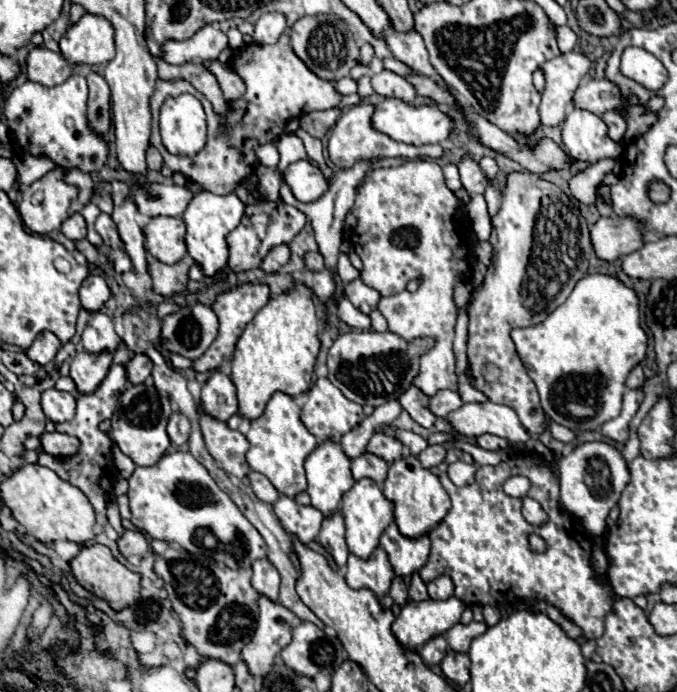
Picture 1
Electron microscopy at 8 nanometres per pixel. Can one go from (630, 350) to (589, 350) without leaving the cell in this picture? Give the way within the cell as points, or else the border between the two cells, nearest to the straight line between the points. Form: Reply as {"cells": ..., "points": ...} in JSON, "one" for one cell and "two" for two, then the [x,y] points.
{"cells":"one","points":[[610,343]]}

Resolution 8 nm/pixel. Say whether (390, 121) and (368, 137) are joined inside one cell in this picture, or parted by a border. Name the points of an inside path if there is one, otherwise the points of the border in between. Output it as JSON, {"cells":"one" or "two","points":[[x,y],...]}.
{"cells":"two","points":[[373,105],[372,128],[382,132],[382,134],[386,134],[392,140],[411,144],[412,146],[444,144]]}

